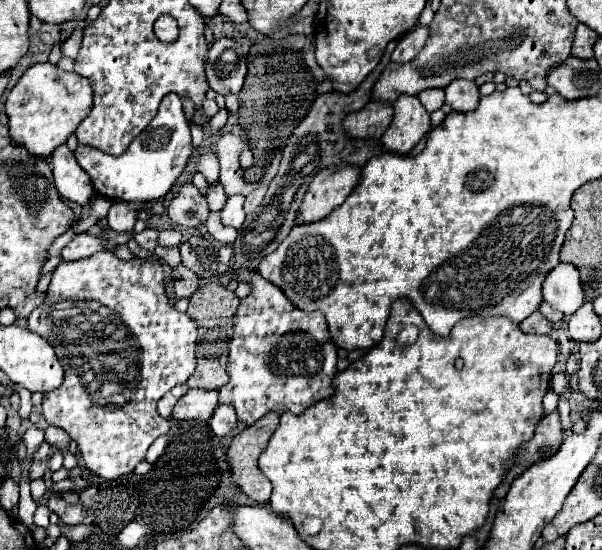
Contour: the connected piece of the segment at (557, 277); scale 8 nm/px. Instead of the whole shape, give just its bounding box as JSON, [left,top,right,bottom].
[543,262,585,316]

